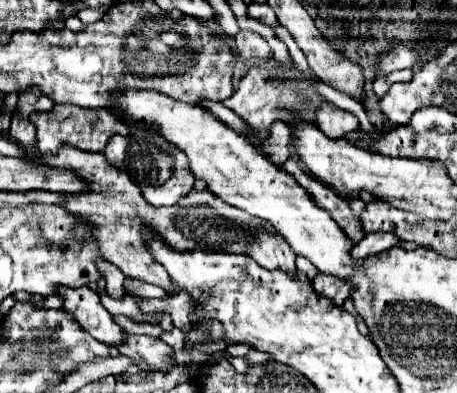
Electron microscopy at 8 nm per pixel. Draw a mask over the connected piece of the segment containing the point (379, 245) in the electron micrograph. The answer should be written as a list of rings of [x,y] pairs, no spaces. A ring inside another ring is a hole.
[[[386,232],[386,234],[368,234],[364,240],[360,240],[356,246],[354,246],[354,258],[368,258],[368,256],[374,256],[374,254],[378,254],[378,252],[382,252],[382,250],[386,250],[386,248],[392,248],[392,246],[396,246],[400,240],[394,236],[394,234],[390,234],[390,232]]]

